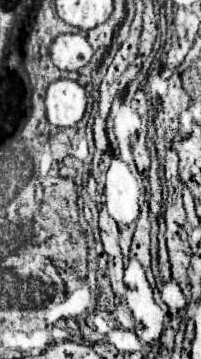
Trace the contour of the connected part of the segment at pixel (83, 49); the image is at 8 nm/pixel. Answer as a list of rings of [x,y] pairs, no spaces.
[[[79,34],[57,36],[51,46],[51,60],[59,70],[77,72],[89,64],[93,50],[89,42]]]

